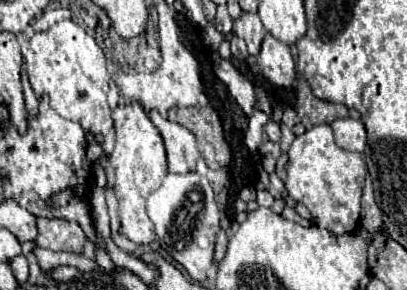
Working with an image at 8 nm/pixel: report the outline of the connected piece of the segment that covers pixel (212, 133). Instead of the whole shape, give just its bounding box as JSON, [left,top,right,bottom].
[168,105,230,169]

